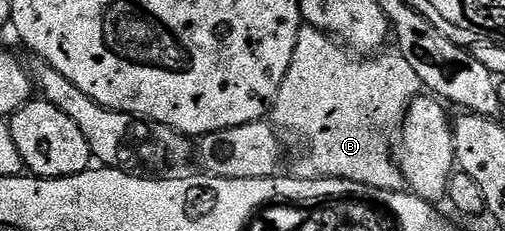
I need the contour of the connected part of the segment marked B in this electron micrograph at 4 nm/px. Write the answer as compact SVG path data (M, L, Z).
M302 25L295 40L291 66L287 68L287 76L283 76L283 84L279 84L277 97L271 103L272 125L280 128L286 135L293 134L298 148L301 149L301 159L291 170L292 177L338 178L351 180L355 184L367 184L380 190L400 190L405 186L405 178L391 153L389 134L398 133L409 105L422 93L421 81L419 76L415 76L411 64L403 60L396 48L386 49L372 60L362 61L365 62L362 66L352 62L348 56L350 57L330 35L311 25Z

